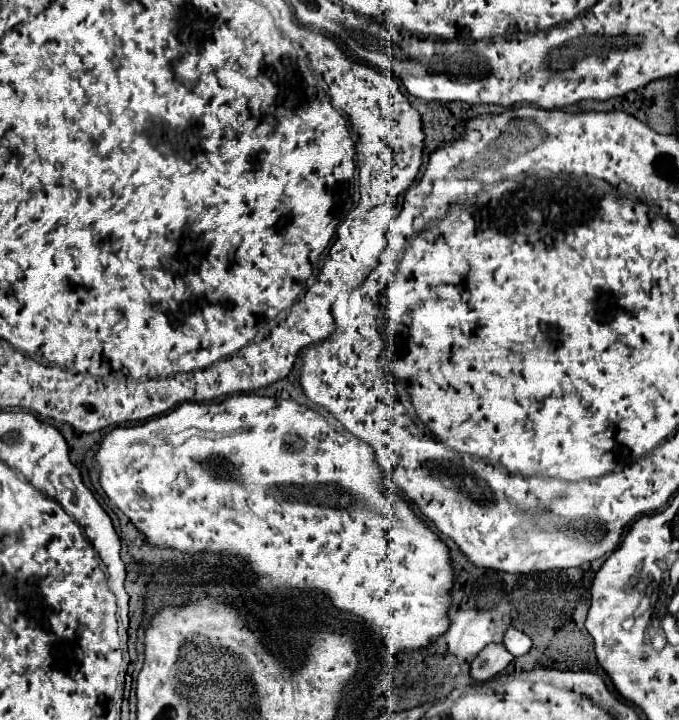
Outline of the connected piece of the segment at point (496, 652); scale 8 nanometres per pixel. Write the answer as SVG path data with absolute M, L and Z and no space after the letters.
M487 644L471 664L471 676L475 680L489 680L501 674L511 662L513 654L503 644Z

